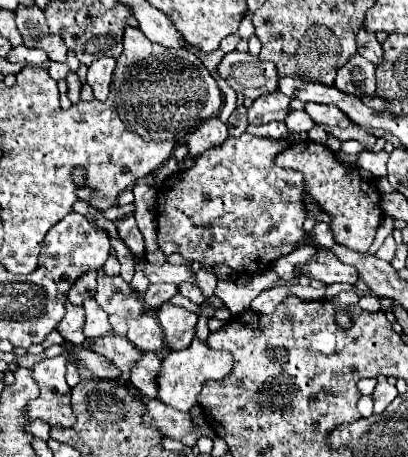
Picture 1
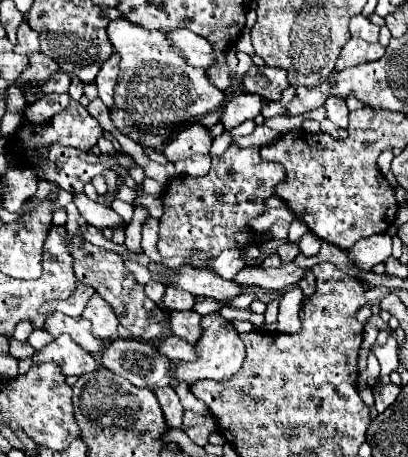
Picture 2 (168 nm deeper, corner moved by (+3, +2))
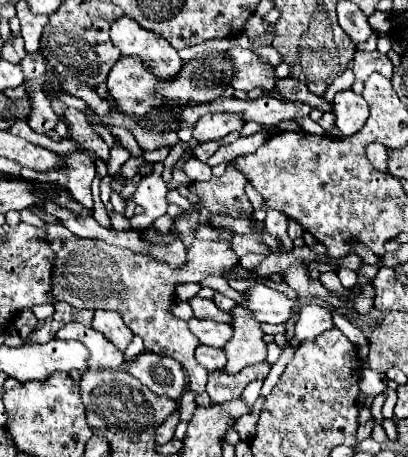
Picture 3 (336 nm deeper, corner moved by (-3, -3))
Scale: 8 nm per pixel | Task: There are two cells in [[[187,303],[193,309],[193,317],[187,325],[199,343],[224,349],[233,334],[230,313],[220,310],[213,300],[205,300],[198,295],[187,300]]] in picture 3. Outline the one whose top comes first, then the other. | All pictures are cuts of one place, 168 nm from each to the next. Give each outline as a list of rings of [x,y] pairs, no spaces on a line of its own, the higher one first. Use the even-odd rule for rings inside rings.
[[[198,295],[187,300],[193,309],[193,317],[198,319],[215,320],[215,322],[231,323],[230,313],[220,310],[213,300],[200,298]]]
[[[191,317],[187,325],[191,333],[199,339],[200,344],[220,349],[224,349],[225,343],[233,334],[230,324],[215,322],[215,320]]]

